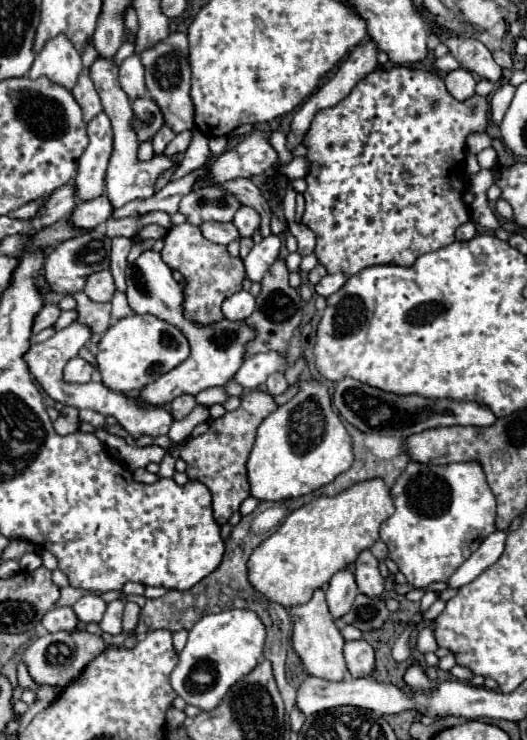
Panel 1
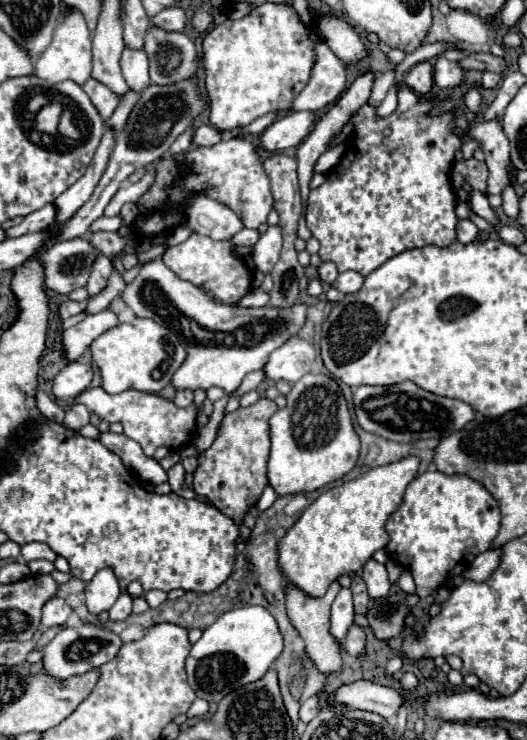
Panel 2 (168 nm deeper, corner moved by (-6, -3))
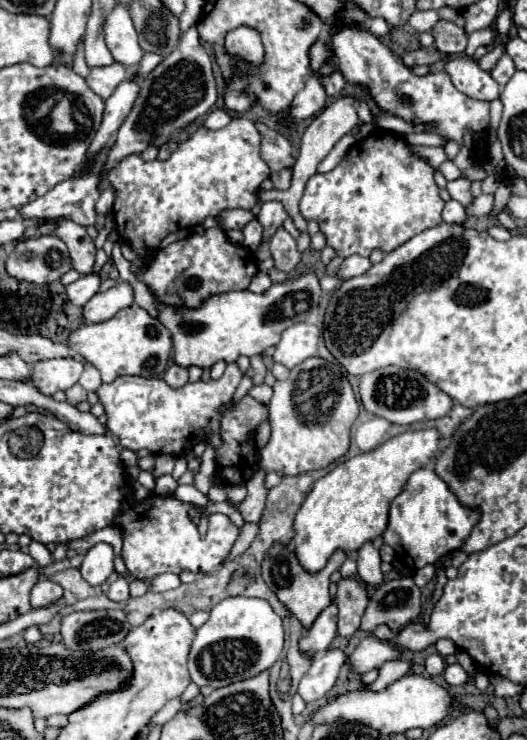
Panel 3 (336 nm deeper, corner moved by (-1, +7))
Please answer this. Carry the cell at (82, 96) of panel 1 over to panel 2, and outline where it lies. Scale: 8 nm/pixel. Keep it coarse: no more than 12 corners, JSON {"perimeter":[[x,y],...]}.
{"perimeter":[[95,78],[83,84],[101,118],[109,120],[119,96]]}

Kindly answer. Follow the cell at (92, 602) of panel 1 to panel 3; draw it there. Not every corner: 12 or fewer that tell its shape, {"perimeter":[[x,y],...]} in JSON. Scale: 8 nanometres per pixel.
{"perimeter":[[94,544],[80,566],[90,586],[102,586],[114,572],[110,544]]}

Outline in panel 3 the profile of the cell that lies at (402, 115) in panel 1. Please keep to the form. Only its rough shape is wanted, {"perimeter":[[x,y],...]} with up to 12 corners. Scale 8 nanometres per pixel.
{"perimeter":[[374,130],[300,200],[340,258],[442,222],[434,168]]}

